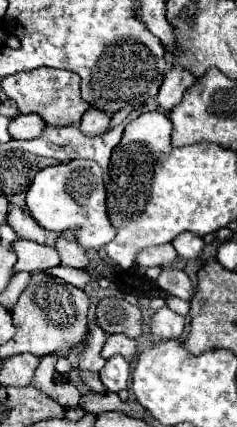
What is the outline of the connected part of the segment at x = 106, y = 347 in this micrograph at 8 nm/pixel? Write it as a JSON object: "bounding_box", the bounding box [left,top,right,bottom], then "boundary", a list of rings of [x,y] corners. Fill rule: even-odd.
{"bounding_box":[101,334,137,360],"boundary":[[[113,334],[113,336],[109,336],[107,342],[103,344],[101,356],[107,360],[107,358],[111,358],[111,356],[115,356],[115,354],[121,354],[123,358],[131,360],[131,358],[135,356],[135,352],[137,352],[137,342],[135,342],[135,340],[127,338],[127,336],[123,336],[123,334]]]}

